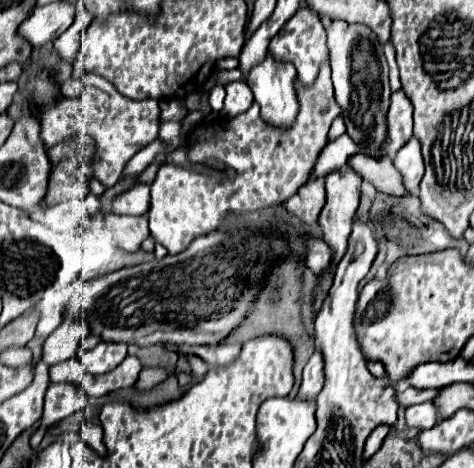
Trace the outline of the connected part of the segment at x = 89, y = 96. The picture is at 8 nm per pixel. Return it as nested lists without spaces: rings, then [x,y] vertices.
[[[87,73],[81,82],[91,82],[83,86],[78,98],[62,98],[60,102],[42,110],[42,140],[48,148],[62,140],[72,140],[74,134],[88,134],[96,140],[94,156],[94,178],[102,184],[116,184],[126,162],[152,140],[158,132],[158,100],[130,100],[122,96],[110,82],[106,84],[102,76]]]

